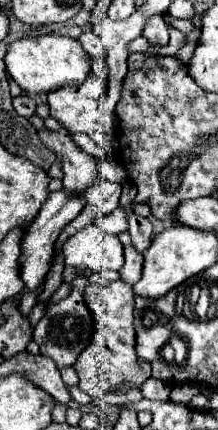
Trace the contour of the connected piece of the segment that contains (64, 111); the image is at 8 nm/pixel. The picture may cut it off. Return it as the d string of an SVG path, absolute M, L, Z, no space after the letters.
M92 58L91 70L82 86L64 86L48 94L48 104L50 104L50 116L58 120L68 134L88 134L90 138L96 140L98 146L102 146L108 154L112 154L114 142L110 142L102 130L100 116L98 116L98 100L107 90L108 68L104 59Z

